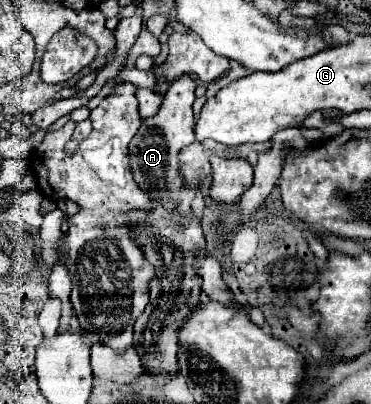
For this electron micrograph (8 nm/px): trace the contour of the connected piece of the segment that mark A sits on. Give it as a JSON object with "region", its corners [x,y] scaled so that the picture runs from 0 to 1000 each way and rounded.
{"region":[[[499,183],[477,198],[466,198],[445,243],[439,243],[429,277],[412,292],[385,297],[375,327],[364,332],[364,342],[348,356],[353,426],[364,436],[364,450],[375,455],[375,465],[385,465],[402,480],[402,490],[412,500],[429,500],[429,505],[472,500],[482,470],[499,465],[493,436],[482,426],[488,401],[477,386],[482,386],[488,366],[526,351],[526,332],[520,332],[526,233],[520,228],[526,228],[526,198],[515,188]]]}

